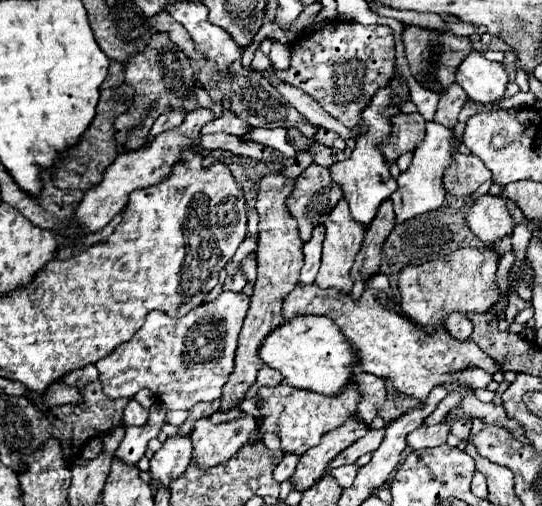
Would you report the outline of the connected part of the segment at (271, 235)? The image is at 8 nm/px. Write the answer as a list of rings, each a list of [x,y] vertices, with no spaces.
[[[267,174],[261,178],[261,188],[257,194],[257,212],[259,212],[259,248],[257,248],[257,282],[255,292],[251,296],[249,314],[245,318],[245,324],[239,334],[239,346],[235,356],[235,370],[229,376],[229,382],[223,388],[221,396],[221,412],[229,412],[235,408],[239,400],[245,398],[247,390],[255,384],[257,372],[263,368],[263,360],[259,360],[259,344],[267,338],[267,332],[273,332],[283,324],[283,300],[285,296],[299,284],[299,270],[303,266],[303,244],[297,232],[297,222],[289,216],[285,200],[291,194],[295,186],[295,180],[285,178],[283,174]]]

